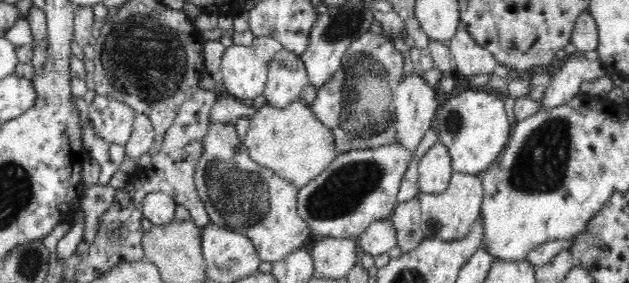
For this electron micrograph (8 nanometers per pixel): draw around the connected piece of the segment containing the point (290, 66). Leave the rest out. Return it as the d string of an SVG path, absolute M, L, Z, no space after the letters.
M282 48L268 60L264 95L269 105L283 109L299 98L307 84L307 72L299 55Z

